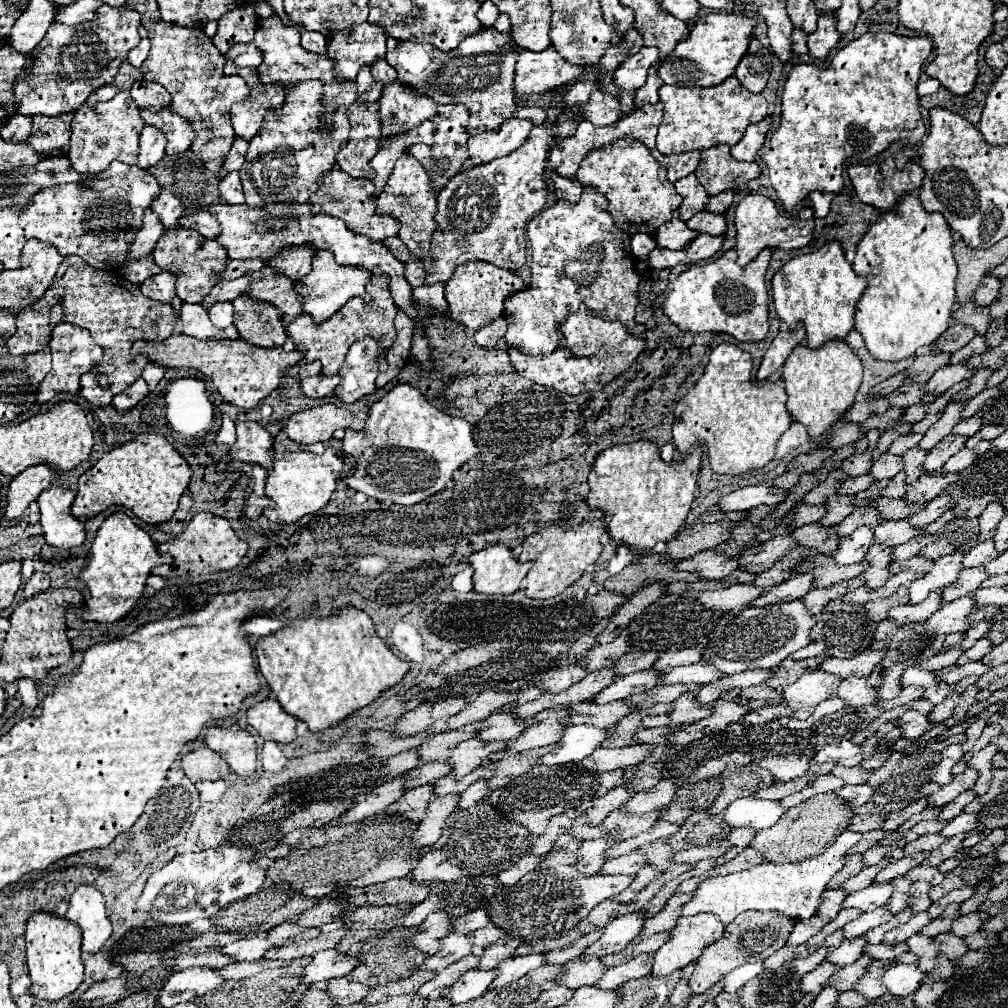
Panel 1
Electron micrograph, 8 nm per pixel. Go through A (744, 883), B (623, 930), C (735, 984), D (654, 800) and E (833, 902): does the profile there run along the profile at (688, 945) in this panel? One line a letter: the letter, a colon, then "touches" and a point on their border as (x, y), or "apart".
A: touches (706, 912)
B: apart
C: apart
D: apart
E: apart

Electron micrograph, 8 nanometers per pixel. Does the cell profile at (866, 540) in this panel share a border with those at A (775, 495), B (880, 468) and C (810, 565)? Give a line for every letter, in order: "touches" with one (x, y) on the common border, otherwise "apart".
A: apart
B: apart
C: touches (845, 564)

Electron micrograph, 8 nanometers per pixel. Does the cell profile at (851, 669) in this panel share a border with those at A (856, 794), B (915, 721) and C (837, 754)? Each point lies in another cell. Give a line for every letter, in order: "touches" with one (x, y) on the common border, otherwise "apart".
A: apart
B: apart
C: apart

